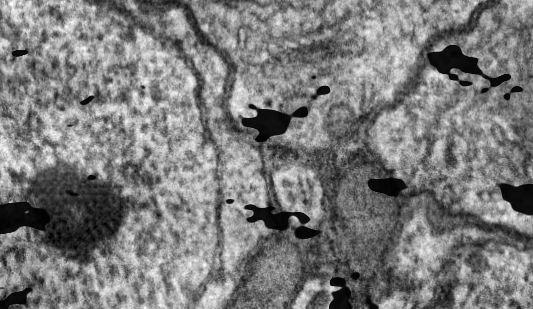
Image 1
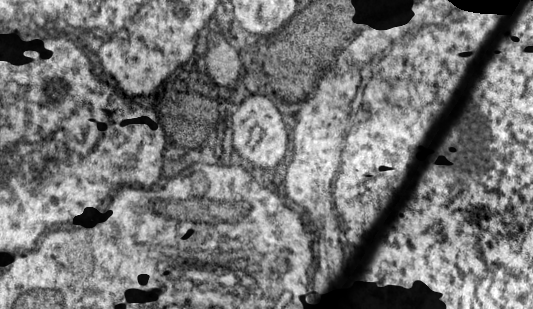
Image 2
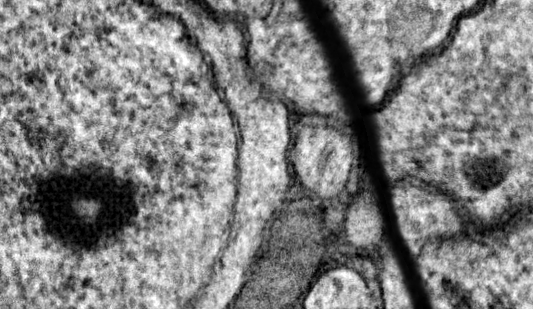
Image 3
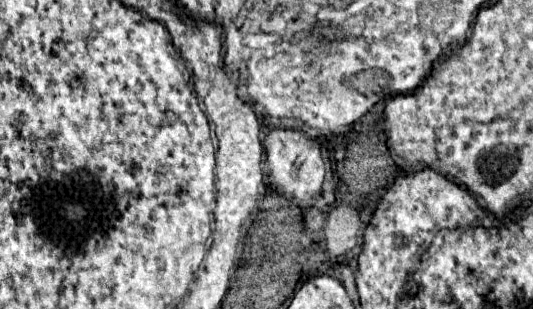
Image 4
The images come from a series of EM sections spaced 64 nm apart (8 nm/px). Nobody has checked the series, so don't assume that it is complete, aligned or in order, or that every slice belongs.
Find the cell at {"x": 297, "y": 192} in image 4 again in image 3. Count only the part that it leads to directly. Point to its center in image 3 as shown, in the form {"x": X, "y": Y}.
{"x": 323, "y": 159}

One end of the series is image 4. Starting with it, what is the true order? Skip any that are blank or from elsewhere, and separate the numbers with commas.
4, 3, 2, 1

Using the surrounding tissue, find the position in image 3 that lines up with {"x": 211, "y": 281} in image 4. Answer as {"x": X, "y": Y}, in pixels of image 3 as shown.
{"x": 226, "y": 275}

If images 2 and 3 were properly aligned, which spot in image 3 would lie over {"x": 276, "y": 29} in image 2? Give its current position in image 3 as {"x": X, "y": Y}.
{"x": 318, "y": 276}

